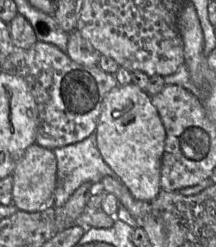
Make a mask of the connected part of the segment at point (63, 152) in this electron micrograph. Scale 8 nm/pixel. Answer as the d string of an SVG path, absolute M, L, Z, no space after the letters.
M96 131L80 142L54 149L54 153L57 158L55 209L62 207L85 182L99 184L105 176L120 180L97 147Z

